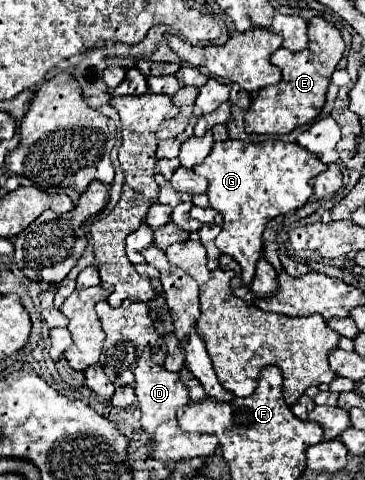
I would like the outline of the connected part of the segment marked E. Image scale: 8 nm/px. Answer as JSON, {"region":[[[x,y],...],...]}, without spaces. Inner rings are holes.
{"region":[[[321,16],[307,22],[307,36],[307,48],[301,52],[285,52],[283,48],[273,52],[271,64],[281,68],[283,78],[277,86],[267,86],[253,98],[253,104],[245,114],[245,128],[249,134],[289,134],[297,126],[309,124],[319,116],[331,74],[343,58],[345,42],[341,32]]]}

